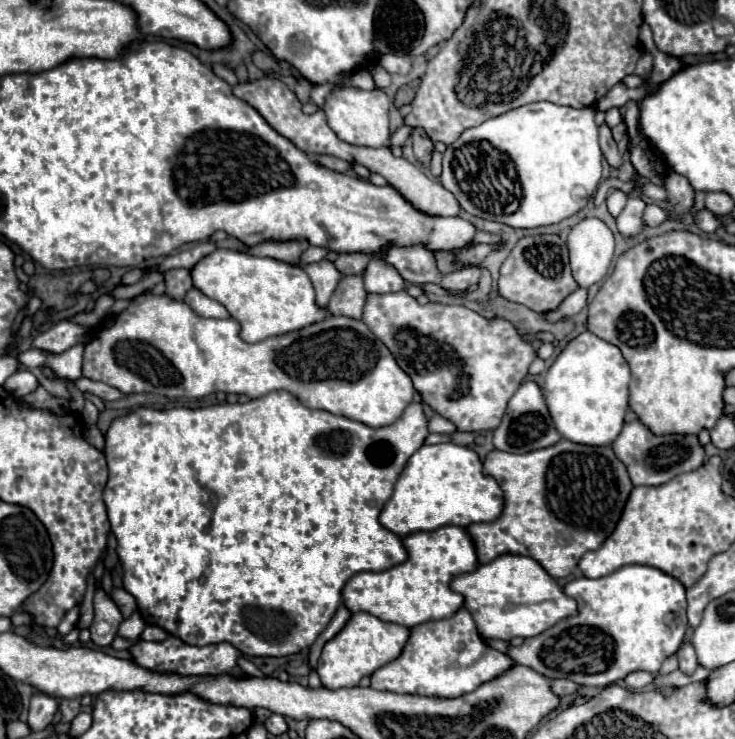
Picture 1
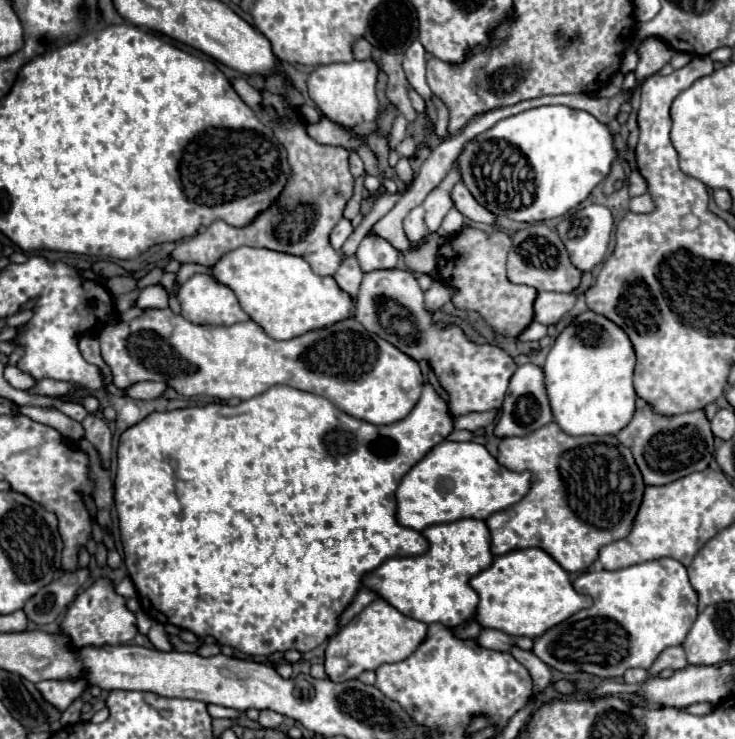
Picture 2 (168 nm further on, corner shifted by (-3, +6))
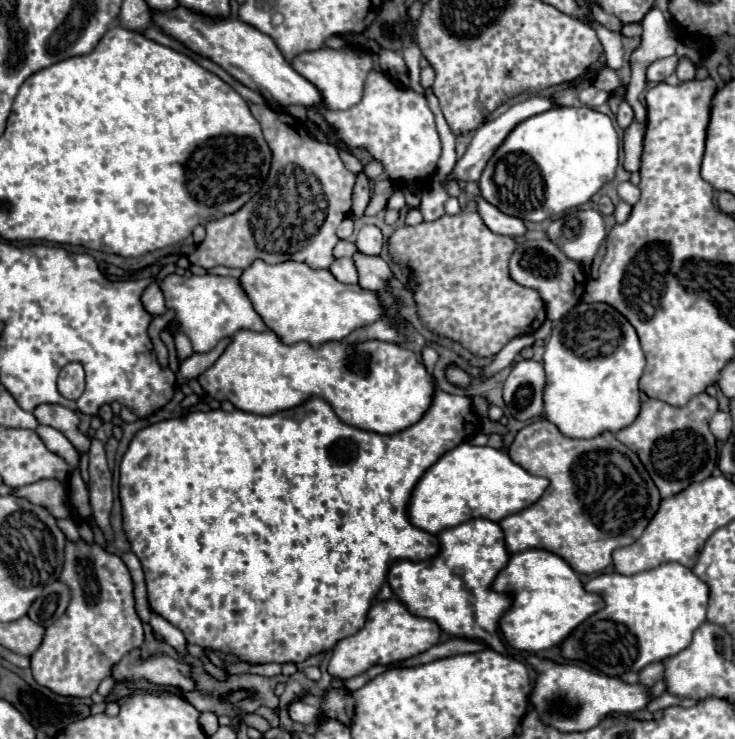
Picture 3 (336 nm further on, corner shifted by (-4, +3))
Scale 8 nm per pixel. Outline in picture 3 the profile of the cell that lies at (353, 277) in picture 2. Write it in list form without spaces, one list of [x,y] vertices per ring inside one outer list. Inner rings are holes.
[[[338,258],[332,262],[330,272],[336,276],[336,280],[344,284],[356,284],[358,282],[358,270],[354,266],[352,258]]]

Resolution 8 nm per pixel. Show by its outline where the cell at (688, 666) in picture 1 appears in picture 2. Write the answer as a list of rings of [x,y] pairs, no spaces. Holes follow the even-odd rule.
[[[681,645],[677,647],[667,647],[659,657],[657,661],[649,667],[649,675],[657,677],[659,671],[663,669],[685,669],[689,663],[687,663],[687,655],[685,655],[685,649]]]

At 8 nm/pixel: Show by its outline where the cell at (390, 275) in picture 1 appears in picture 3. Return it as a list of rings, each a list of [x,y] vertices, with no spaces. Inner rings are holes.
[[[372,224],[362,226],[360,232],[358,232],[358,238],[356,238],[356,246],[364,254],[378,256],[380,250],[382,250],[382,246],[384,246],[384,238],[382,238],[380,228],[378,226],[372,226]]]

